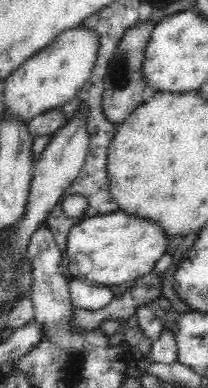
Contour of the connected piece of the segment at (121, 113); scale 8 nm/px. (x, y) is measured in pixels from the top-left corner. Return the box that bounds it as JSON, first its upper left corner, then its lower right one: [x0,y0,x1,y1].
[101,20,156,125]

